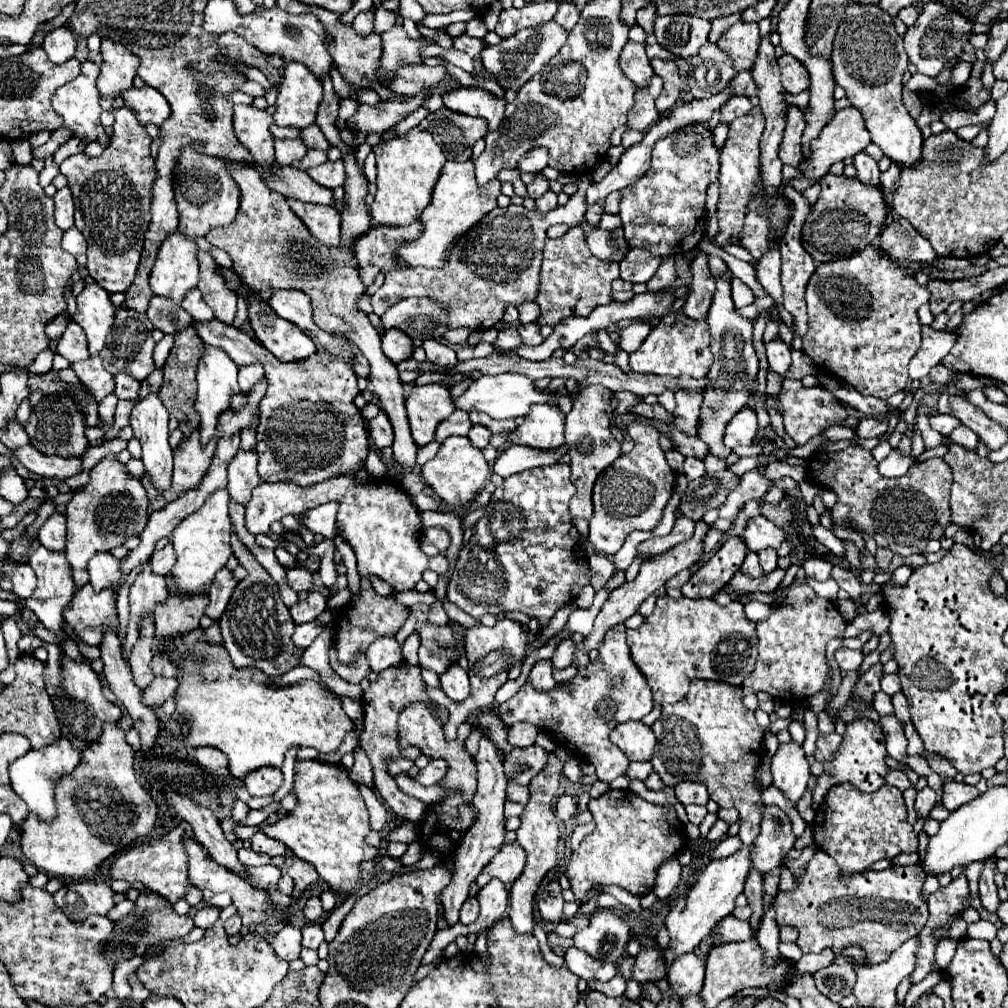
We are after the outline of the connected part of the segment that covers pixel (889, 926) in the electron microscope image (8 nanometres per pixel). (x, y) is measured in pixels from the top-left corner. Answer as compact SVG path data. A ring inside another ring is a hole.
M816 851L804 875L798 879L798 887L790 893L776 895L776 923L778 927L790 925L798 929L796 945L802 953L820 953L824 949L840 953L848 945L860 945L870 965L884 963L896 947L916 937L928 919L922 883L924 875L918 865L888 867L884 871L868 869L842 881L834 859L824 851Z

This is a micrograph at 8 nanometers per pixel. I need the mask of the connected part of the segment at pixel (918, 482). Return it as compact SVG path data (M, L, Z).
M850 447L846 451L834 453L834 455L822 455L822 461L812 461L806 471L806 481L832 489L838 495L838 503L830 509L834 523L842 525L844 519L850 519L852 529L864 529L870 537L876 539L880 547L892 549L900 557L910 557L914 553L920 553L930 539L940 539L944 535L944 529L952 523L950 521L950 485L952 485L952 471L944 463L944 459L928 459L924 463L918 463L918 467L910 467L906 475L900 479L886 479L878 473L878 461L872 457L868 449L862 447Z

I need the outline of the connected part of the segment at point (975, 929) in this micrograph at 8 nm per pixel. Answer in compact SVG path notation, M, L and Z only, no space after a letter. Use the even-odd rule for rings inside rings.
M976 921L976 923L972 923L972 925L968 925L968 935L972 937L972 939L984 939L984 941L992 941L994 937L996 937L996 927L992 925L992 923L988 923L988 921Z

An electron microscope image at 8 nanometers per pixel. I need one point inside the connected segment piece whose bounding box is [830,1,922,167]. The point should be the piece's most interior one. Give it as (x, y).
(868, 61)

